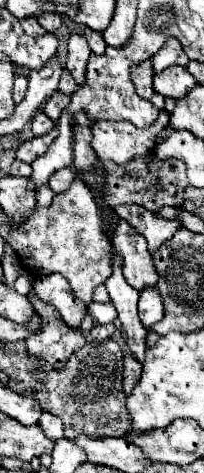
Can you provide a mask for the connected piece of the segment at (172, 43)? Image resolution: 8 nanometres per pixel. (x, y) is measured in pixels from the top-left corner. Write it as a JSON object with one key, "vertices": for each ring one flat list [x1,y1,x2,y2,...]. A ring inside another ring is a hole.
{"vertices":[[168,40,162,48,160,48,160,52,152,58,152,70,154,70,154,74,160,74,162,70,166,70,166,68,170,68,170,66,188,66,188,56,184,54,184,50,182,50,182,46,180,46,180,42,176,42,176,40]]}

